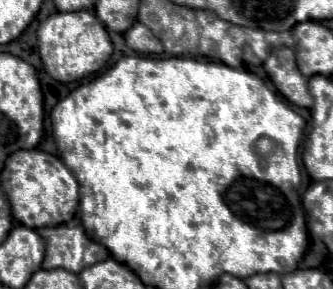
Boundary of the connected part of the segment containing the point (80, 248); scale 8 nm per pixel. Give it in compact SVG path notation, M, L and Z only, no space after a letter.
M77 221L59 227L43 227L39 235L47 243L43 269L63 267L65 271L81 273L85 267L109 259L109 251L91 241Z

